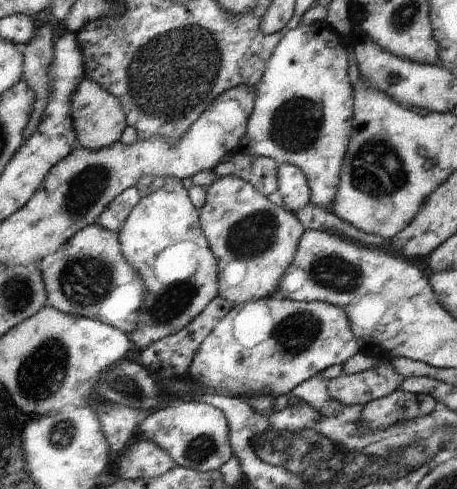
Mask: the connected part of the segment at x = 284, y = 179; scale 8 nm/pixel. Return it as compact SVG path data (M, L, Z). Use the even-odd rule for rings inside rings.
M279 164L277 171L278 191L283 207L295 212L310 204L310 188L304 172L292 164Z

